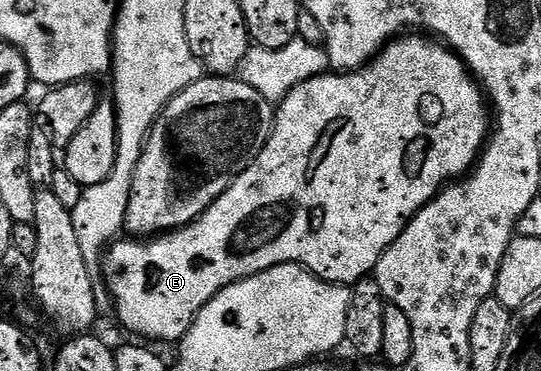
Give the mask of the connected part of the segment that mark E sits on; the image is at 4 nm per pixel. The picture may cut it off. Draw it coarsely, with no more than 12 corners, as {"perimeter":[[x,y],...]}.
{"perimeter":[[450,46],[302,82],[195,222],[105,255],[178,343],[281,264],[354,284],[479,161]]}

